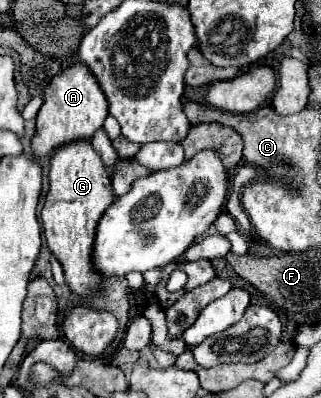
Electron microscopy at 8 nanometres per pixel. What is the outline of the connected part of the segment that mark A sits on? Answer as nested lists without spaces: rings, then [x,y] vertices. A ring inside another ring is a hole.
[[[81,62],[71,64],[69,68],[53,76],[45,90],[43,106],[37,114],[37,134],[33,138],[35,154],[51,156],[55,148],[59,148],[65,142],[71,142],[77,138],[93,138],[93,134],[103,126],[107,114],[109,114],[107,98],[103,90],[99,90],[99,82],[91,78],[91,72]]]

